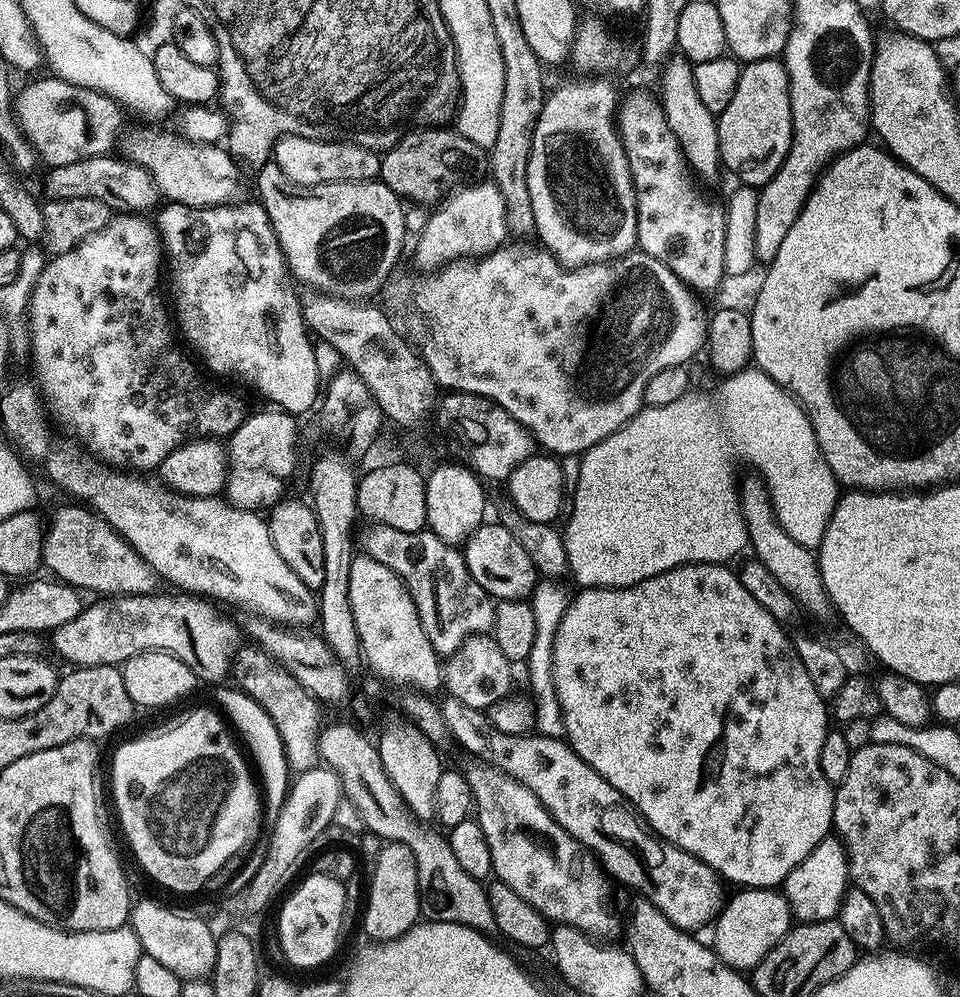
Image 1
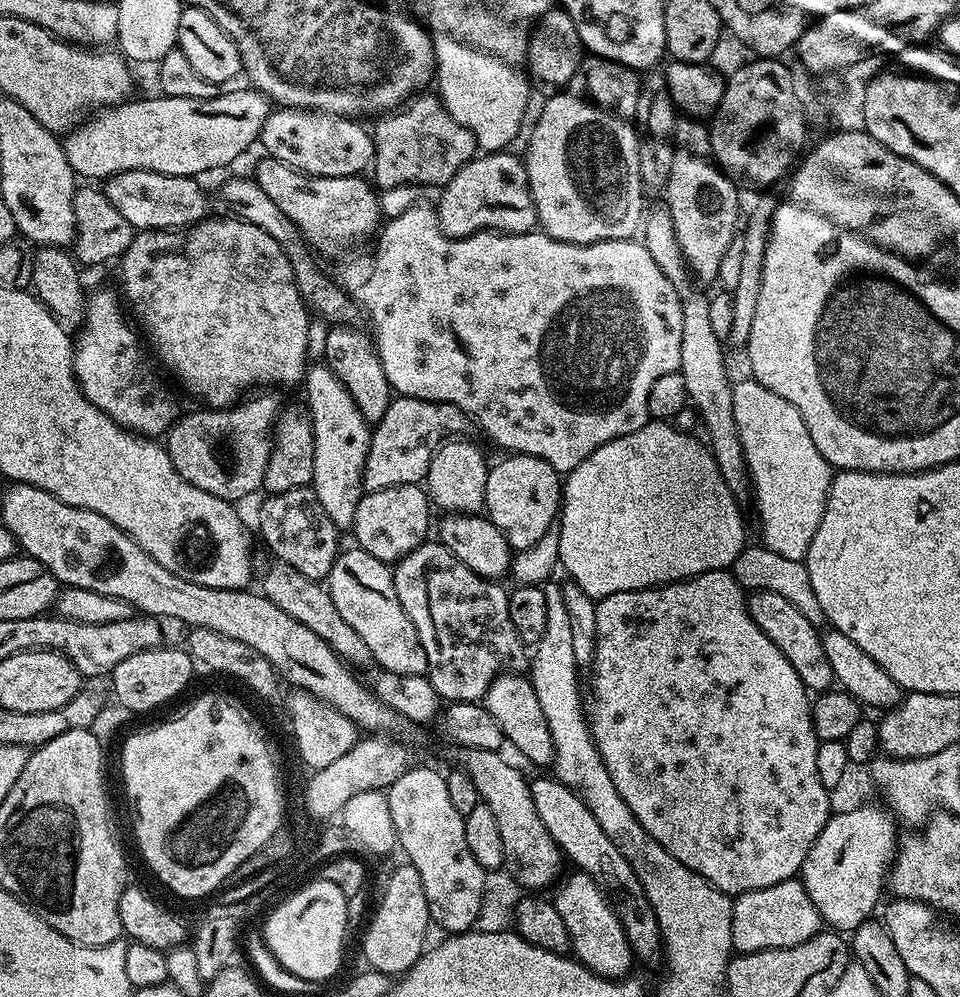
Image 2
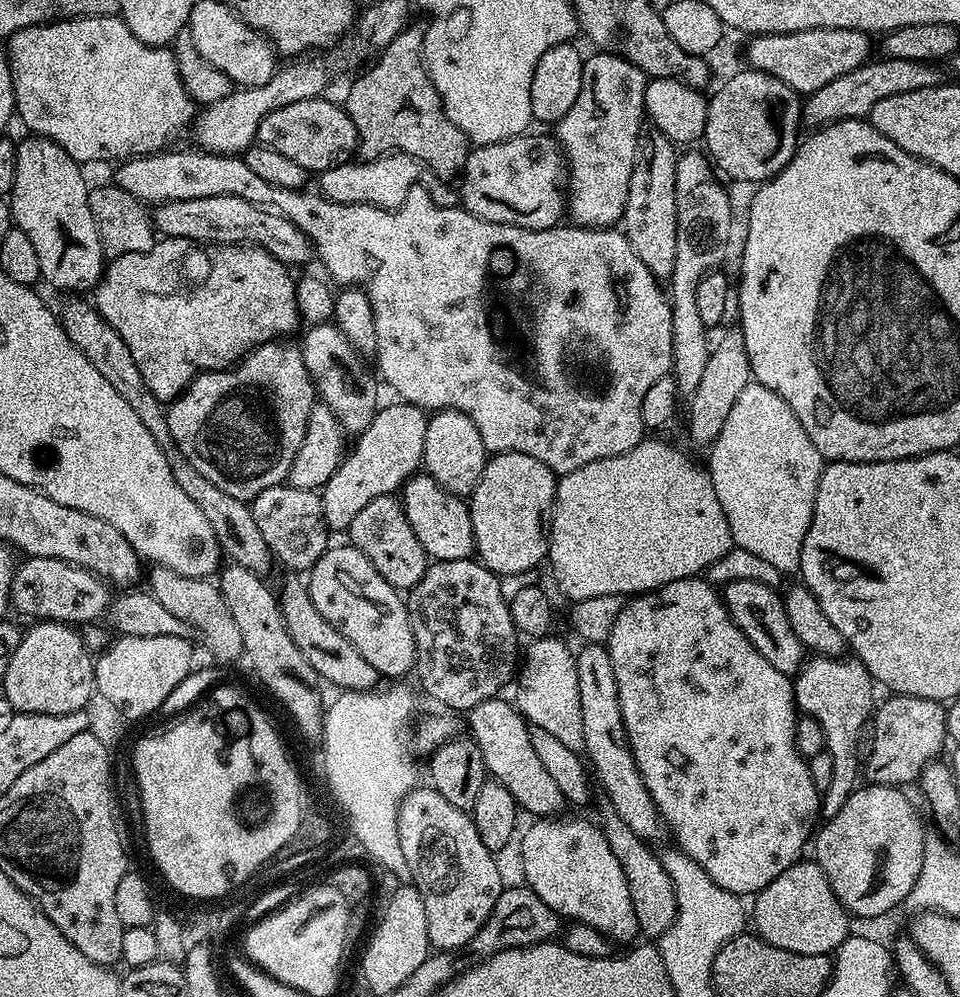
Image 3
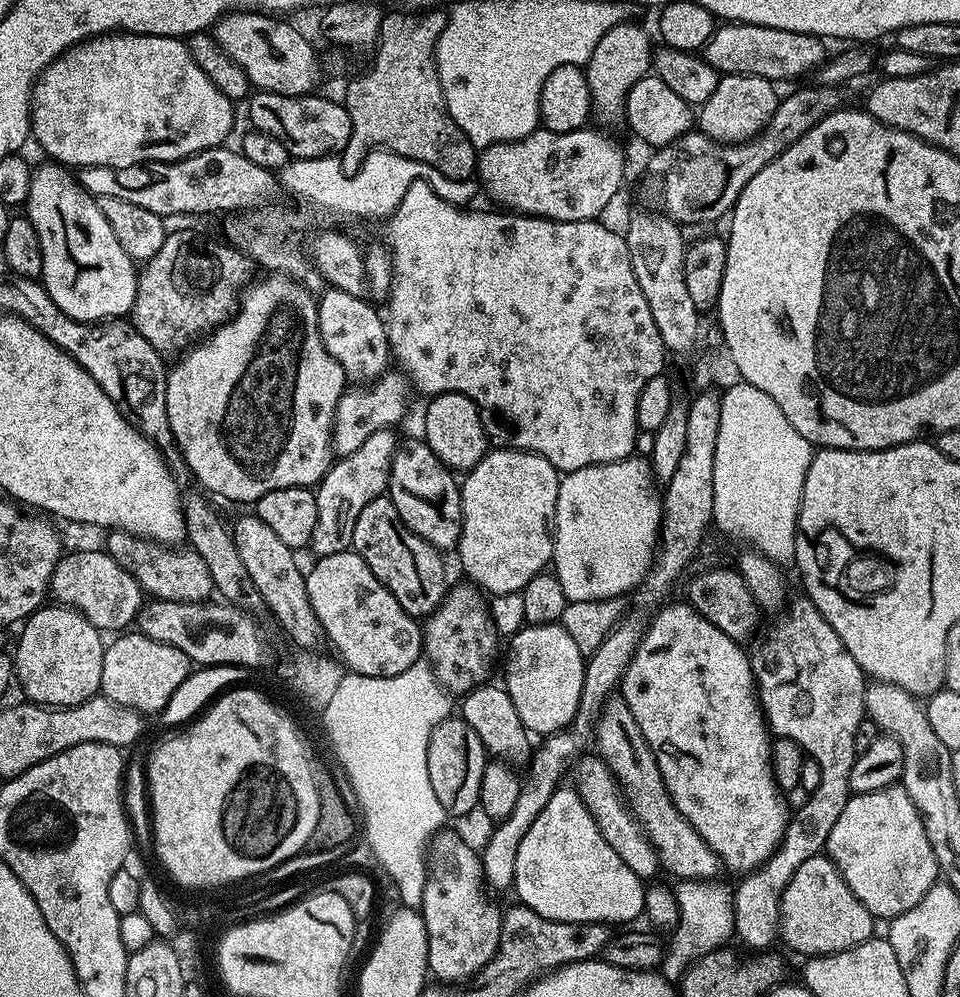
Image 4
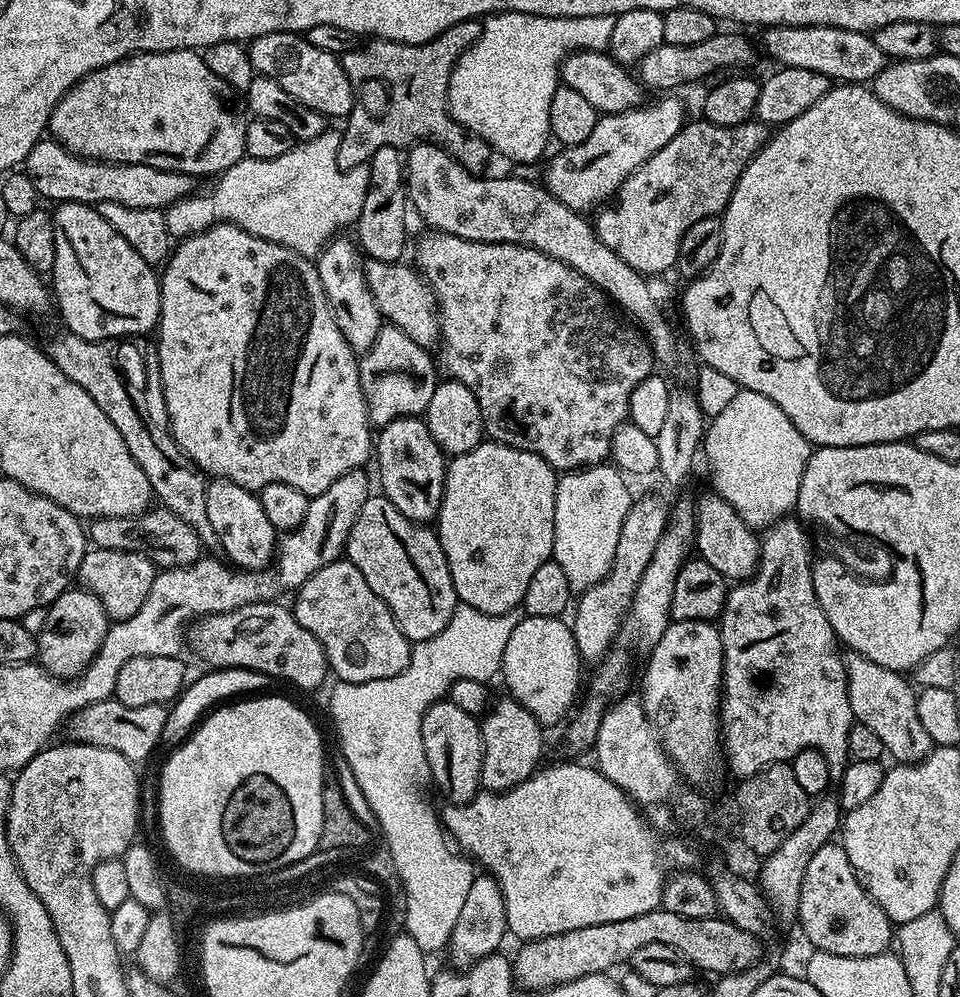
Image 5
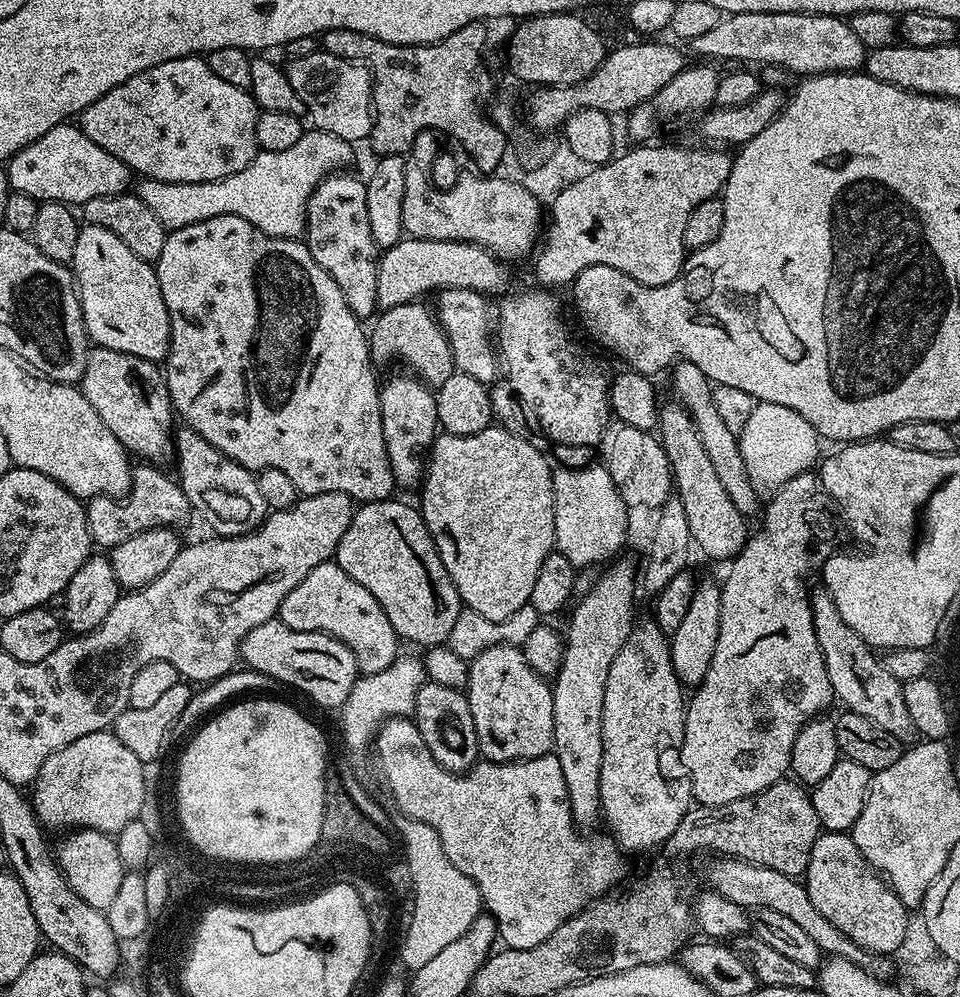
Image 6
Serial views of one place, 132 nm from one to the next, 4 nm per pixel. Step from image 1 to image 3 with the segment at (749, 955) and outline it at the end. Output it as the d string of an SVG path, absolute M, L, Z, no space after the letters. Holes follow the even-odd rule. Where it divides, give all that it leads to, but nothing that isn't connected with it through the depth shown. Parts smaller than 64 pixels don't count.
M804 858L782 870L770 886L755 893L750 904L750 924L755 935L770 946L790 950L794 954L835 953L836 947L850 935L850 914L838 902L826 874L811 859Z

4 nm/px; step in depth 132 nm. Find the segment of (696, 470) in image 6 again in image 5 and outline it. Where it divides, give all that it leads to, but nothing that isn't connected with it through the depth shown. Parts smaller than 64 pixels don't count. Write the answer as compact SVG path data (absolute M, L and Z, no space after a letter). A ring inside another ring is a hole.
M709 490L705 496L695 497L694 507L696 509L694 548L699 559L718 570L728 582L747 580L755 572L756 564L760 561L760 541L757 533L742 519L738 510L734 510L734 506L723 500L715 490Z

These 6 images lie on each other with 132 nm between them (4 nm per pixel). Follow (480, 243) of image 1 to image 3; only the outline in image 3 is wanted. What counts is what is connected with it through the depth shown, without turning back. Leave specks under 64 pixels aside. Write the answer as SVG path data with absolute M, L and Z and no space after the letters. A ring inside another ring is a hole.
M532 135L481 144L469 151L458 184L460 204L467 212L486 222L534 230L555 228L565 219L566 160L562 149L551 135Z

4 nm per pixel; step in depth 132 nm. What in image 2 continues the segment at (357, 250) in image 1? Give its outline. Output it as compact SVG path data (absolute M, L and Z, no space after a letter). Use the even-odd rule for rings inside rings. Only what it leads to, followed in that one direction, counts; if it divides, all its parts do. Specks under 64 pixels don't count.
M265 155L263 159L256 164L256 184L262 186L266 194L270 194L270 199L278 206L278 210L282 210L282 214L295 222L300 233L317 253L347 253L360 246L355 244L362 243L364 236L371 237L377 231L382 220L380 198L369 181L368 185L360 176L305 176L304 173L278 162L278 158Z

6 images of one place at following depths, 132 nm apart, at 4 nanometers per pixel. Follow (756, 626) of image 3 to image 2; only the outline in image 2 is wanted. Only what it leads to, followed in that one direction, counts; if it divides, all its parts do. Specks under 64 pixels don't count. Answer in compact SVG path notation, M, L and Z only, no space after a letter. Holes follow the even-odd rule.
M753 591L748 597L748 612L759 628L786 655L790 664L802 679L804 687L819 694L833 687L836 675L830 670L826 650L821 644L821 633L817 625L810 623L797 608L782 596L768 591Z

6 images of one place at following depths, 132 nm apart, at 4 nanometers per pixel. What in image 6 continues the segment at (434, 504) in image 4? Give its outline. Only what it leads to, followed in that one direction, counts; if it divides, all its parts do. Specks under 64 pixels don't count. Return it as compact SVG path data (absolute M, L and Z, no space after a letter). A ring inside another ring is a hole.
M412 374L392 376L383 381L380 389L380 413L382 414L382 438L386 442L386 454L390 458L390 470L402 489L415 489L423 481L428 453L432 441L438 435L438 410L433 389Z

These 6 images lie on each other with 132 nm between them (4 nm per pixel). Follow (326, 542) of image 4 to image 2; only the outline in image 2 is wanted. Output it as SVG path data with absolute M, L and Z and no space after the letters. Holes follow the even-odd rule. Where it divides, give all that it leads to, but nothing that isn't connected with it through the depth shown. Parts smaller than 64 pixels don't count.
M397 395L390 402L386 414L372 428L372 441L364 467L364 486L367 491L382 490L399 484L420 484L427 477L428 463L432 453L444 443L449 434L460 434L470 421L460 409L453 404L440 404L437 400L419 400L409 396Z

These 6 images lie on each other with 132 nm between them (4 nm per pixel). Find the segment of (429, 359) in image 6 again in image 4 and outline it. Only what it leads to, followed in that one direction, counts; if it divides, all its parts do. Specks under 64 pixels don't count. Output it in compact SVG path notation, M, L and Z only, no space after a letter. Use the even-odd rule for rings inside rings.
M385 370L371 382L345 387L336 407L336 423L332 430L332 443L340 456L349 456L358 450L358 446L362 446L362 442L366 442L366 438L378 430L395 429L395 424L403 418L408 408L410 381L403 371L392 371Z

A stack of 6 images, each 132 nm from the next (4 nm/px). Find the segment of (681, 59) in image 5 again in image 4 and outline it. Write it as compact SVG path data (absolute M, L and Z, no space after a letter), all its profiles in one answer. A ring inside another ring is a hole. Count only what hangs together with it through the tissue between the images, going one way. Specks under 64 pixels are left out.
M725 23L717 27L702 49L702 57L710 67L729 76L757 76L773 82L792 80L795 76L811 73L826 59L825 41L818 36L774 30L753 24Z

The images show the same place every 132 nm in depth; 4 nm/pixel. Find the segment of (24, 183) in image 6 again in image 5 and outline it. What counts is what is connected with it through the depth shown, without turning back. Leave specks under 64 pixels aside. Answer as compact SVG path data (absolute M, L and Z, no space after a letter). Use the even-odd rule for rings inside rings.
M55 138L40 139L30 150L22 168L45 201L62 204L71 200L93 206L102 202L118 202L122 206L163 210L174 201L192 195L194 191L193 177L181 172L167 172L145 164L113 164L107 160L89 160L77 156Z

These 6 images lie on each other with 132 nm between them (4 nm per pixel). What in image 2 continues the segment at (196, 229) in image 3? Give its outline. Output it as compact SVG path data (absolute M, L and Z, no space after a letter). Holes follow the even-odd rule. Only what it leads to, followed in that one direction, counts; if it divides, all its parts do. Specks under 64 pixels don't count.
M126 170L103 181L102 191L134 230L183 230L189 224L196 224L209 215L208 196L200 182L191 176L158 174L150 170Z

